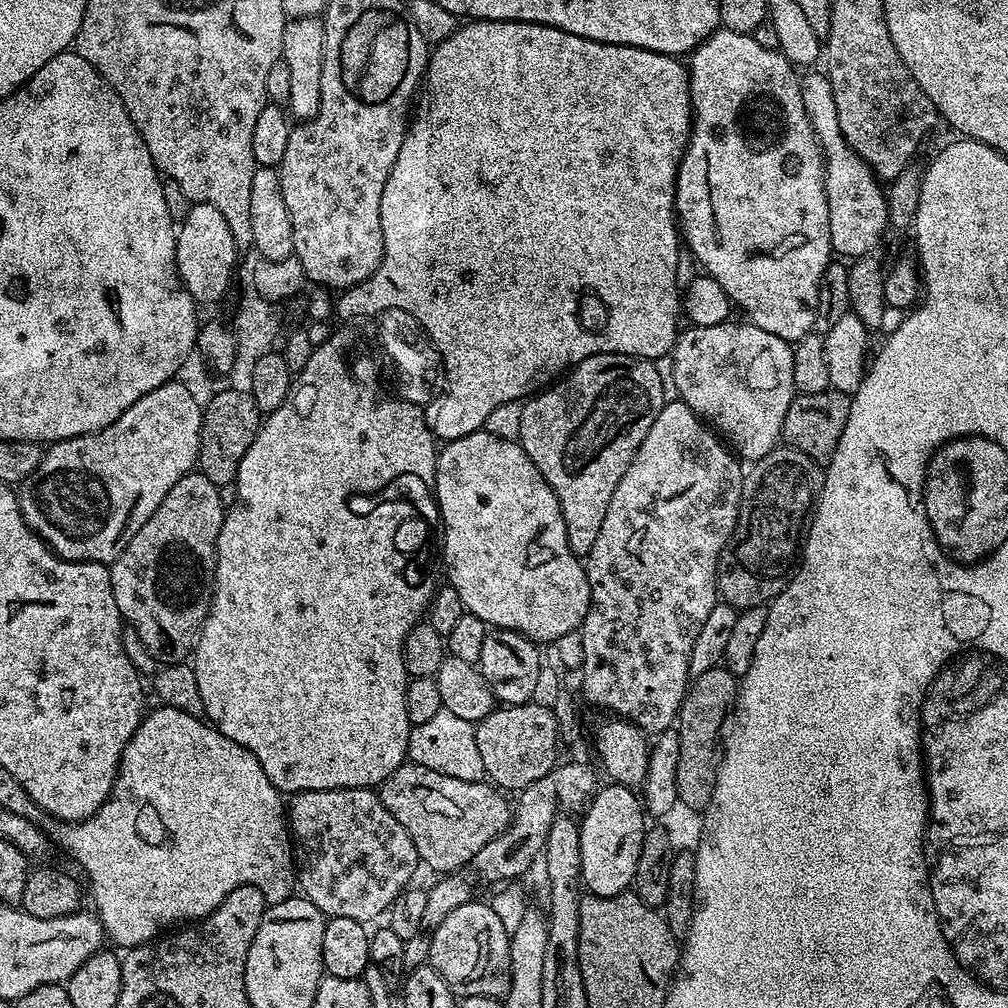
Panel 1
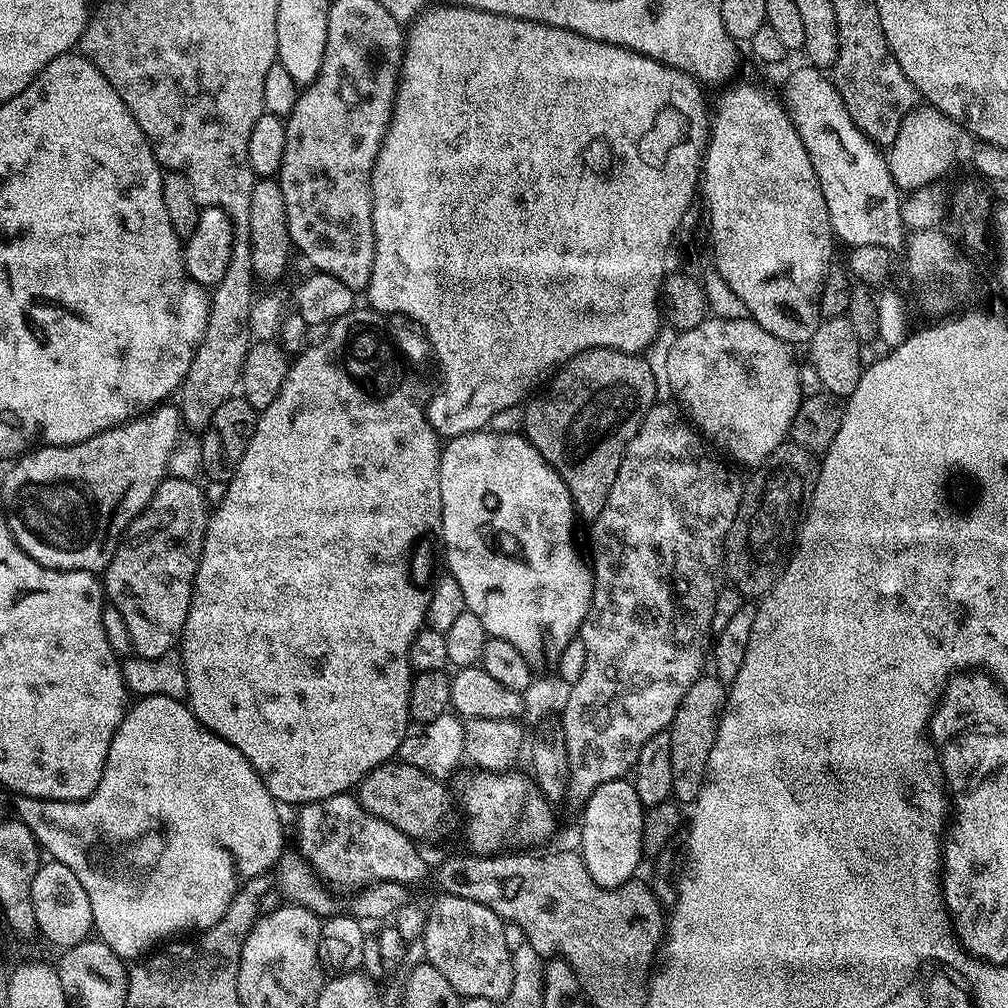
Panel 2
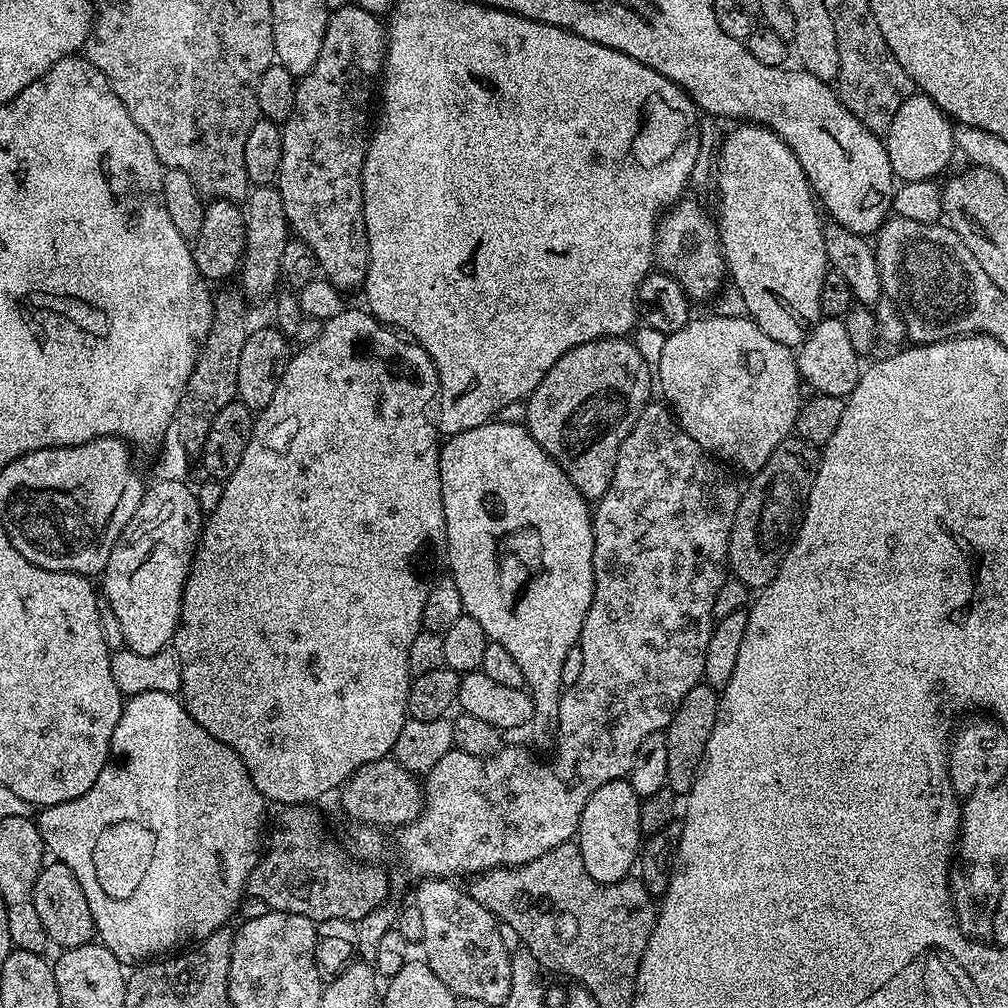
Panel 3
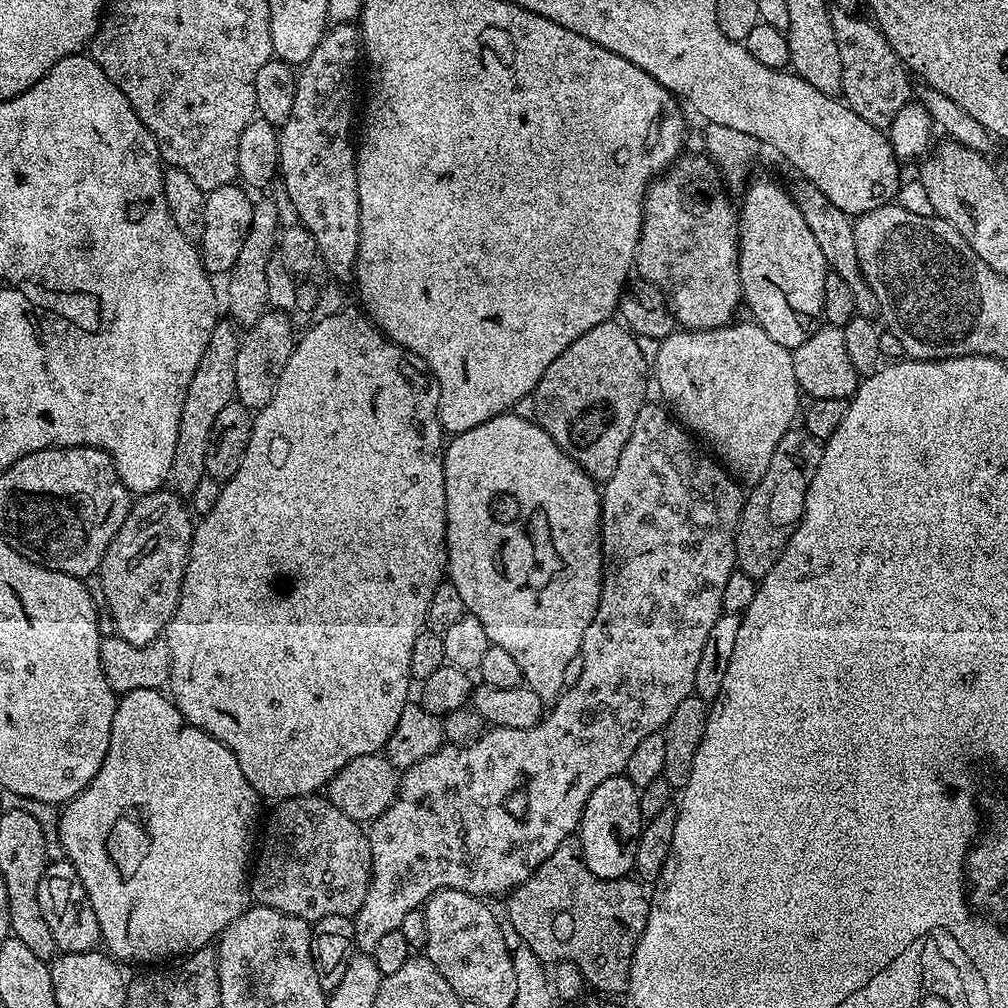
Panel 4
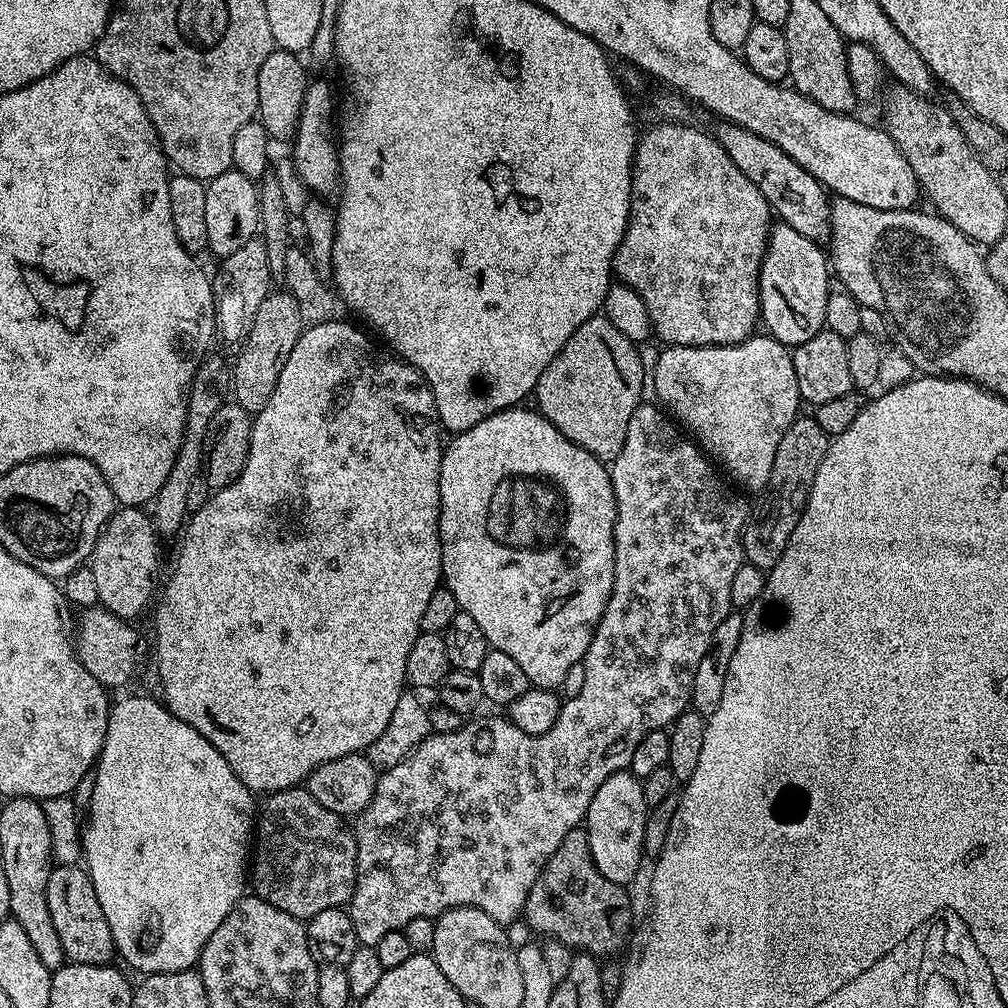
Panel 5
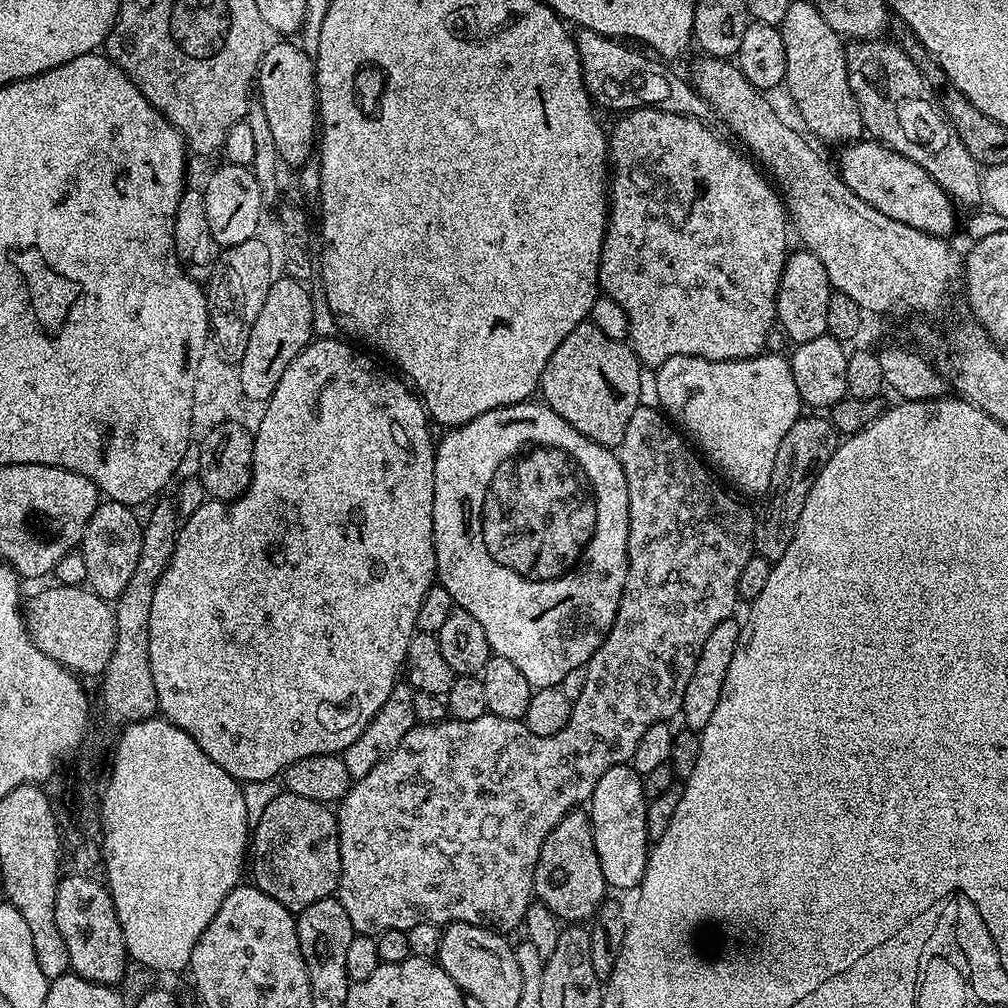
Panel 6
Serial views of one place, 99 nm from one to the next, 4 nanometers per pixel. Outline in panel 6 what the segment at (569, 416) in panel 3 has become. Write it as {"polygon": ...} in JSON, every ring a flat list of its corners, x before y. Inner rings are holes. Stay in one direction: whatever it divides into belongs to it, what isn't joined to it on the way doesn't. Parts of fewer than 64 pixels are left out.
{"polygon":[[585,322,574,326,558,350,550,354,546,370,538,389,543,403,554,414,558,414,578,434,598,442,604,448,619,449,622,438,626,438,626,426,636,408,641,407,642,365,631,344,623,340,606,338,598,326]]}

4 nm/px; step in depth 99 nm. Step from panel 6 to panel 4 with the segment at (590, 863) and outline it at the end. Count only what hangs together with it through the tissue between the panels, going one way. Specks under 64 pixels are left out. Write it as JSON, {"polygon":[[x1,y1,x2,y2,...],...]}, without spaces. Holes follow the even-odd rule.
{"polygon":[[570,838,538,866,538,870,524,884,513,888,506,897,508,903,507,927,516,931,519,943,534,950,545,965,555,966,562,962,574,962,584,976,589,989,597,988,604,994,623,993,628,987,628,975,632,965,632,955,644,933,648,917,649,893,645,885,636,878,603,880,586,866,584,851,579,839]]}

